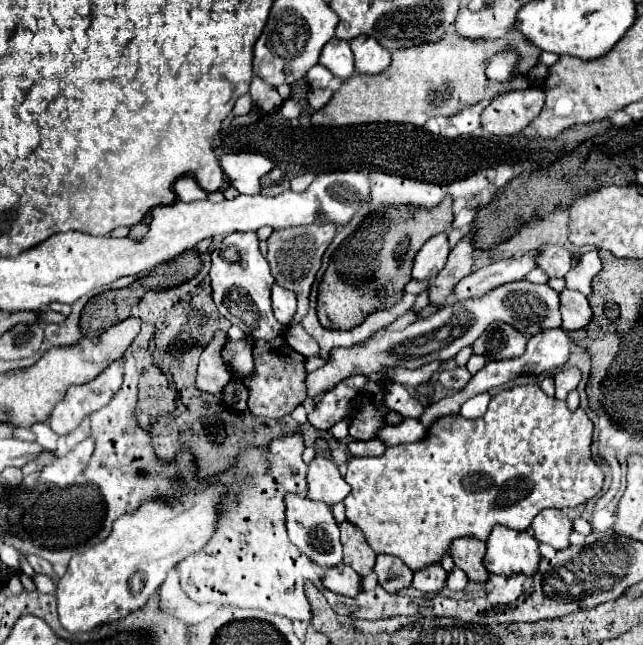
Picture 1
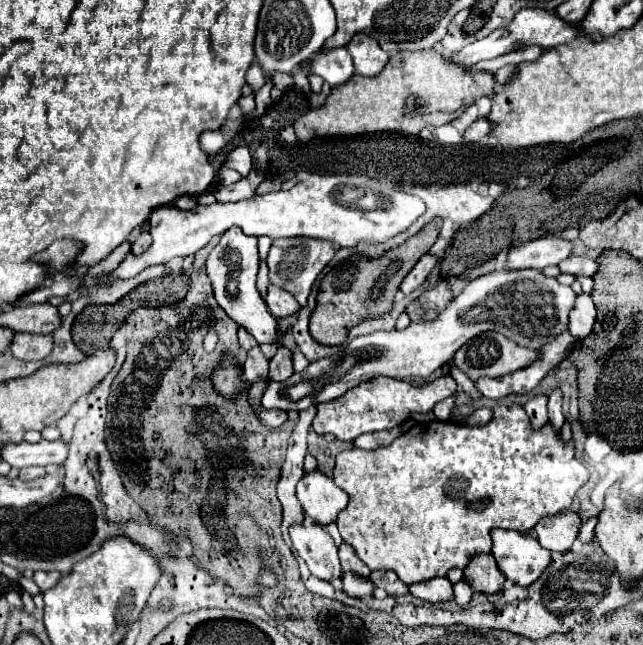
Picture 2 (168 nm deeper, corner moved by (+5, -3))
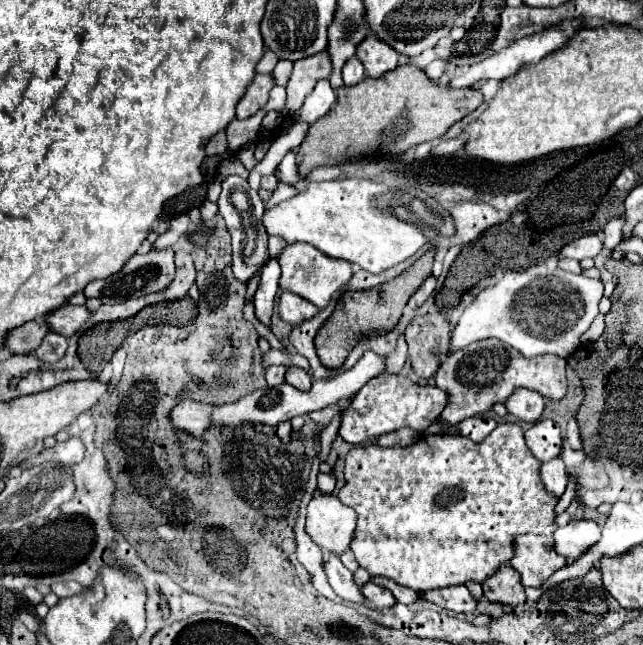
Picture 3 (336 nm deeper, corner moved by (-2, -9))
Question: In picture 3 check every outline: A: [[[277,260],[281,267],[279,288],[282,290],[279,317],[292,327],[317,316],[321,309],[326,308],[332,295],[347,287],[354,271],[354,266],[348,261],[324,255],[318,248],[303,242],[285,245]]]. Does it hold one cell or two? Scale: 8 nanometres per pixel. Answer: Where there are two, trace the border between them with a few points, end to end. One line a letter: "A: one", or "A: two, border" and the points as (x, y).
A: two, border (282, 291), (291, 291), (300, 295), (320, 309)

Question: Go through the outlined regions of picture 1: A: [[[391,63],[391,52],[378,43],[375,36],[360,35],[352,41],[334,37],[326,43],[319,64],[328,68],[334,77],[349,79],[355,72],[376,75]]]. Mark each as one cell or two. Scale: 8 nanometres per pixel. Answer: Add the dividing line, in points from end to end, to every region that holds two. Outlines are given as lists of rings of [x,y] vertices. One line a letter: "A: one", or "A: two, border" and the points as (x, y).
A: two, border (349, 41), (353, 56), (355, 71)

